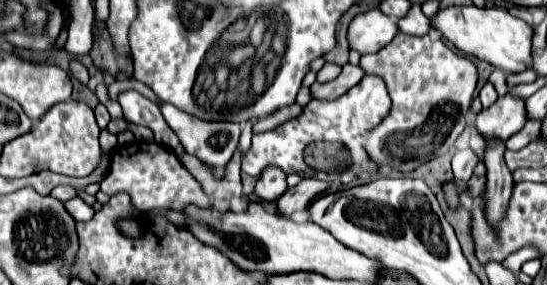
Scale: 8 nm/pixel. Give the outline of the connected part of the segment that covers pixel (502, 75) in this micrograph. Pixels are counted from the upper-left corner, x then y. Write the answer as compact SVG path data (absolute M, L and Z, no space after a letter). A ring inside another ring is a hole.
M494 70L488 80L494 84L494 88L496 88L496 92L498 92L500 96L504 96L504 94L508 92L508 86L506 86L506 72L504 72L504 70Z

